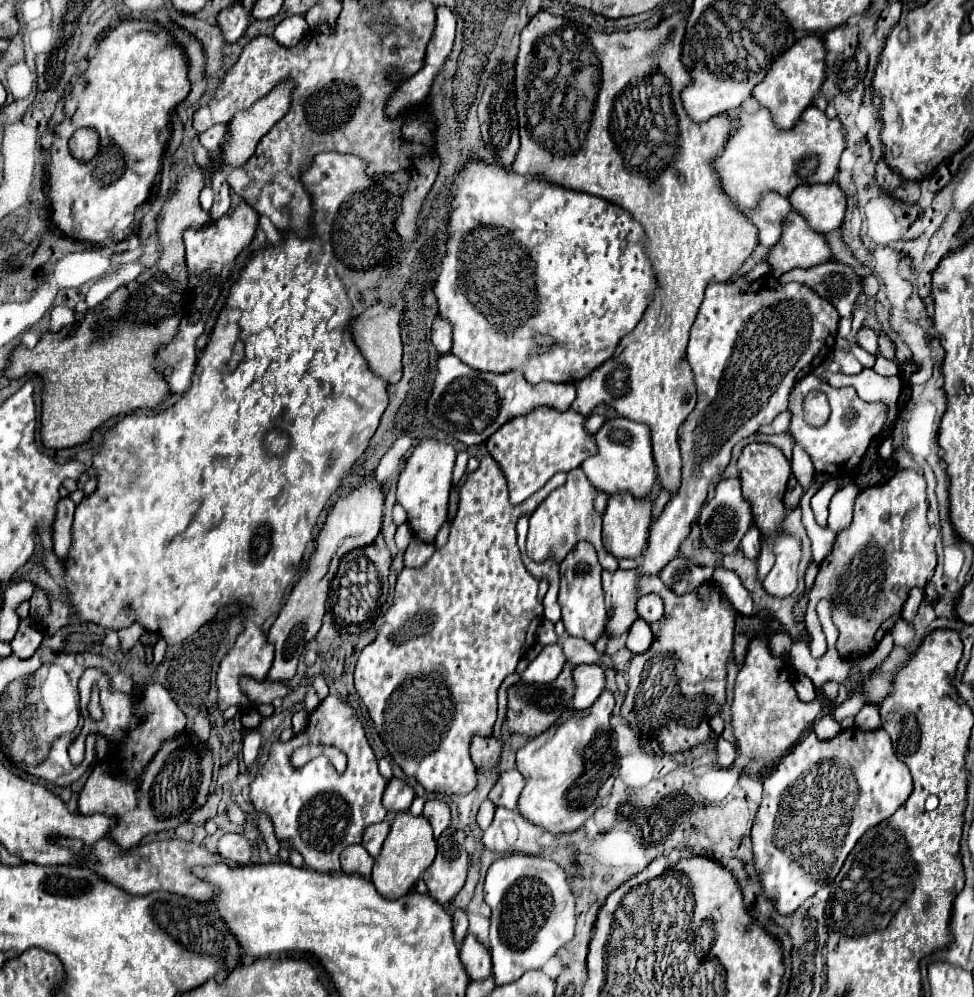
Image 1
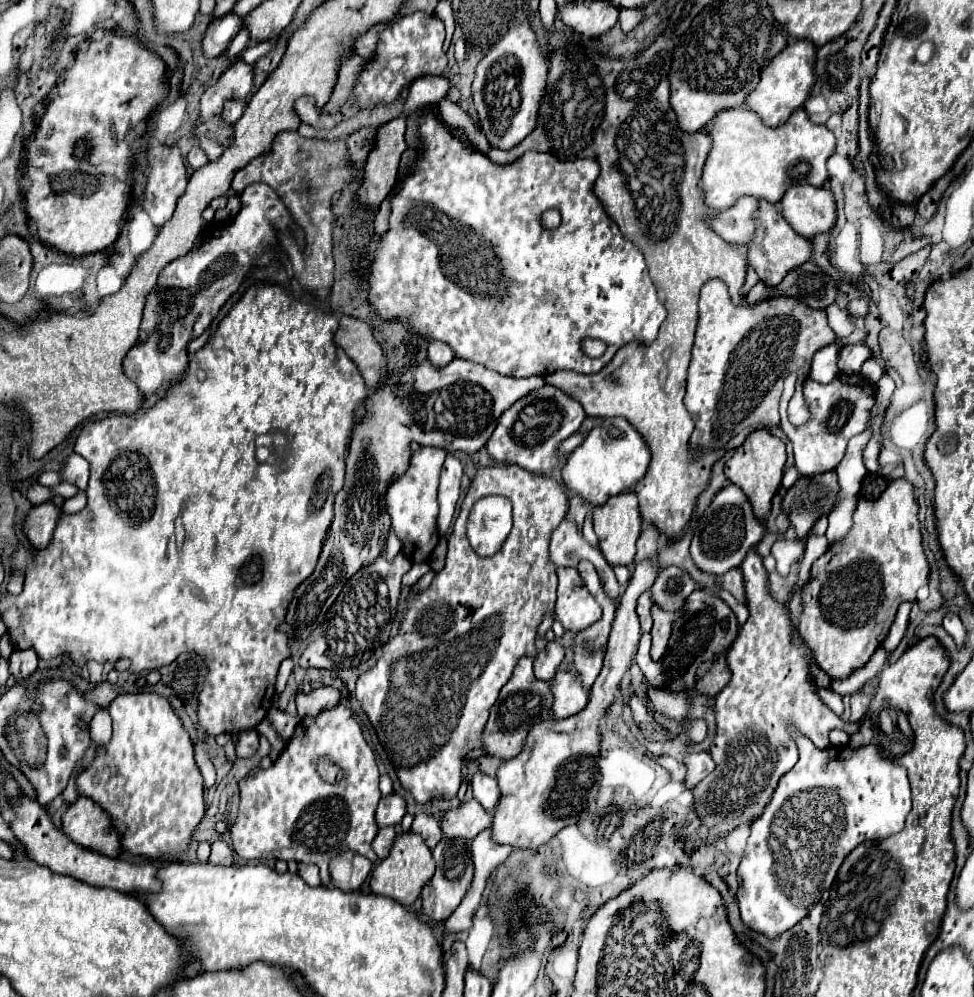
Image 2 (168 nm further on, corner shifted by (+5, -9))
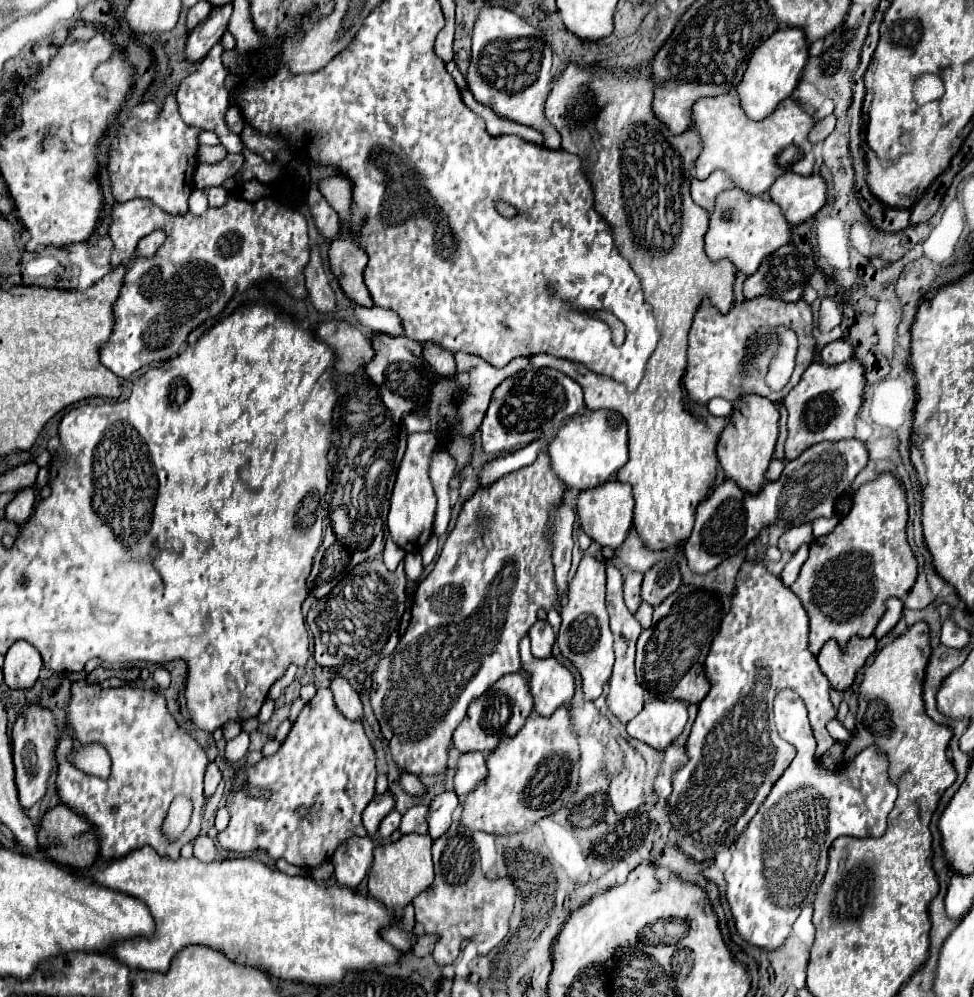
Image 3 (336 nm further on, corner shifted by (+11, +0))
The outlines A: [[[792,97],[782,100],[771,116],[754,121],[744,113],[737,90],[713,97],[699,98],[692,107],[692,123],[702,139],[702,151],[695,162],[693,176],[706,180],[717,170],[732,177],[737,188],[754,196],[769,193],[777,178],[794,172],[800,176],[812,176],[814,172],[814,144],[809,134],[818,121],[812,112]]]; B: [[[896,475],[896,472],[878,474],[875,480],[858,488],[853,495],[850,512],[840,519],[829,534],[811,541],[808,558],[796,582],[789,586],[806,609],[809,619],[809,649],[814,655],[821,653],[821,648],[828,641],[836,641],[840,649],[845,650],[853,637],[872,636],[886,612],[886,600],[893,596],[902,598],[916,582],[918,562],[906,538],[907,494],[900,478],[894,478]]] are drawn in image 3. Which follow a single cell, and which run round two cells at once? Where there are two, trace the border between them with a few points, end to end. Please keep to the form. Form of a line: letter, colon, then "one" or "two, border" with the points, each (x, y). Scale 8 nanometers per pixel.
A: one
B: one

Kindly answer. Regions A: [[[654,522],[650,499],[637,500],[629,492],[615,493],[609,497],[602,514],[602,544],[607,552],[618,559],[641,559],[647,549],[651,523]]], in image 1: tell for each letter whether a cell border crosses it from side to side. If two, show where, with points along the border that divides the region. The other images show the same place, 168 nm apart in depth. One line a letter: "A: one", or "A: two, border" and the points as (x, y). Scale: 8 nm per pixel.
A: one

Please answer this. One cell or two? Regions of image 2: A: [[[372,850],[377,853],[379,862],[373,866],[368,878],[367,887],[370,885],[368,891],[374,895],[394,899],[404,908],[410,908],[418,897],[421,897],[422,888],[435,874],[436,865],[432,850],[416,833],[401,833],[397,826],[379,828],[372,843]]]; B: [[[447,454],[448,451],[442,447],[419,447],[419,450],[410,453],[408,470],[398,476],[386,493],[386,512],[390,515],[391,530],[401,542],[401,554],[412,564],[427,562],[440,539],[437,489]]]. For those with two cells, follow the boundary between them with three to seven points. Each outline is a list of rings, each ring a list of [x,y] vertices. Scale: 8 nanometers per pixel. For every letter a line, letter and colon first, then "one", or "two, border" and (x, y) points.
A: two, border (398, 831), (388, 854), (379, 860)
B: one

